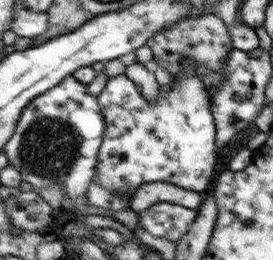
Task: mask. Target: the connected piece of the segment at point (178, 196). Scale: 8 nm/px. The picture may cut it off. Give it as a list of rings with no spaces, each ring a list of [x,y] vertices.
[[[147,182],[137,189],[130,200],[130,208],[139,213],[157,202],[171,202],[197,211],[203,204],[204,195],[205,193],[186,190],[172,183]]]

